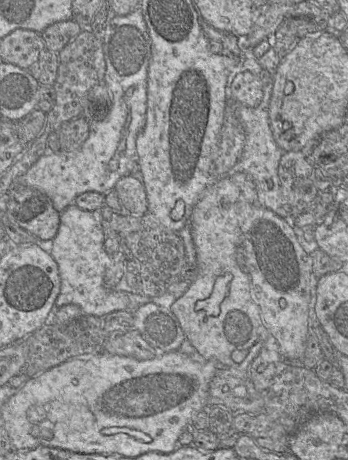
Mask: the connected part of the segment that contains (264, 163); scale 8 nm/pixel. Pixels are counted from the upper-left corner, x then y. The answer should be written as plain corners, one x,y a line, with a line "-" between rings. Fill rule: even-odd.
262,68
260,78
263,81
263,96
257,107
248,107
237,104
238,118
245,131
245,144
242,155
232,171
246,173
254,182
257,191
258,204
273,211
286,220
291,220
289,208
283,200
278,177
278,167
282,154
281,148
276,144
269,122
269,102
273,89
272,75

